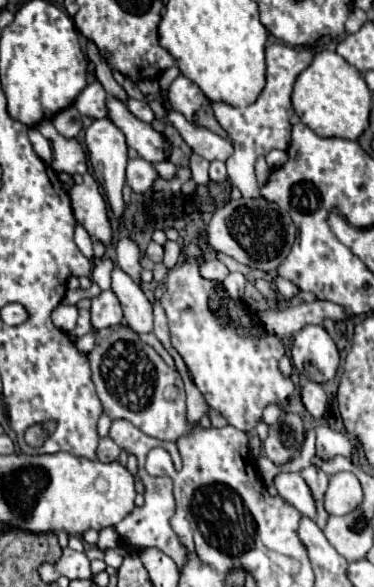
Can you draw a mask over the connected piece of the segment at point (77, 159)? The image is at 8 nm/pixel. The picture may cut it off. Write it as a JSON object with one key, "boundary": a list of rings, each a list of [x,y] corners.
{"boundary":[[[42,121],[38,125],[38,131],[42,131],[42,135],[52,141],[52,153],[54,153],[52,169],[54,171],[64,171],[70,175],[74,175],[74,173],[84,175],[88,165],[86,165],[86,153],[82,149],[82,145],[78,143],[78,139],[62,137],[50,121]]]}

